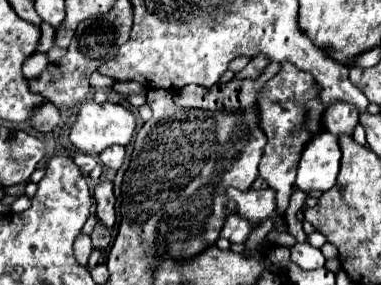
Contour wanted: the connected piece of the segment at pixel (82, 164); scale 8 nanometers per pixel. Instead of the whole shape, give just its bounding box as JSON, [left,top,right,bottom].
[73,153,97,175]

